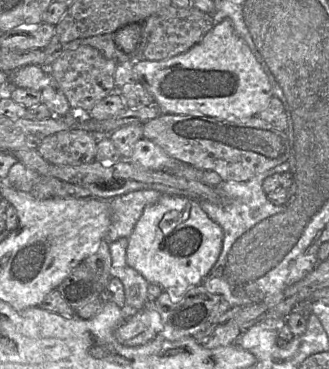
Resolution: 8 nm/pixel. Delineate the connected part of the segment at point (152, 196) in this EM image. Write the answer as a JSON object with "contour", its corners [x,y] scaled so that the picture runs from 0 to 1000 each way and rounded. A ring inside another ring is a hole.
{"contour":[[[432,512],[331,539],[337,612],[316,653],[331,661],[365,645],[389,645],[438,564],[471,553],[489,528],[477,515]]]}

